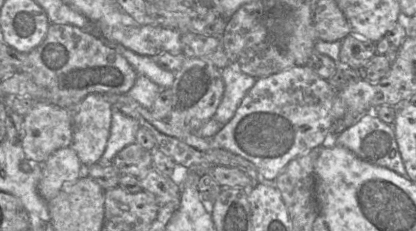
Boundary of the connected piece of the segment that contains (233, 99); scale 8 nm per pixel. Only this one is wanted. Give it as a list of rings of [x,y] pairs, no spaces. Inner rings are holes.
[[[232,65],[221,69],[221,76],[225,88],[213,118],[223,126],[233,118],[243,98],[255,84],[256,78],[241,72]]]

